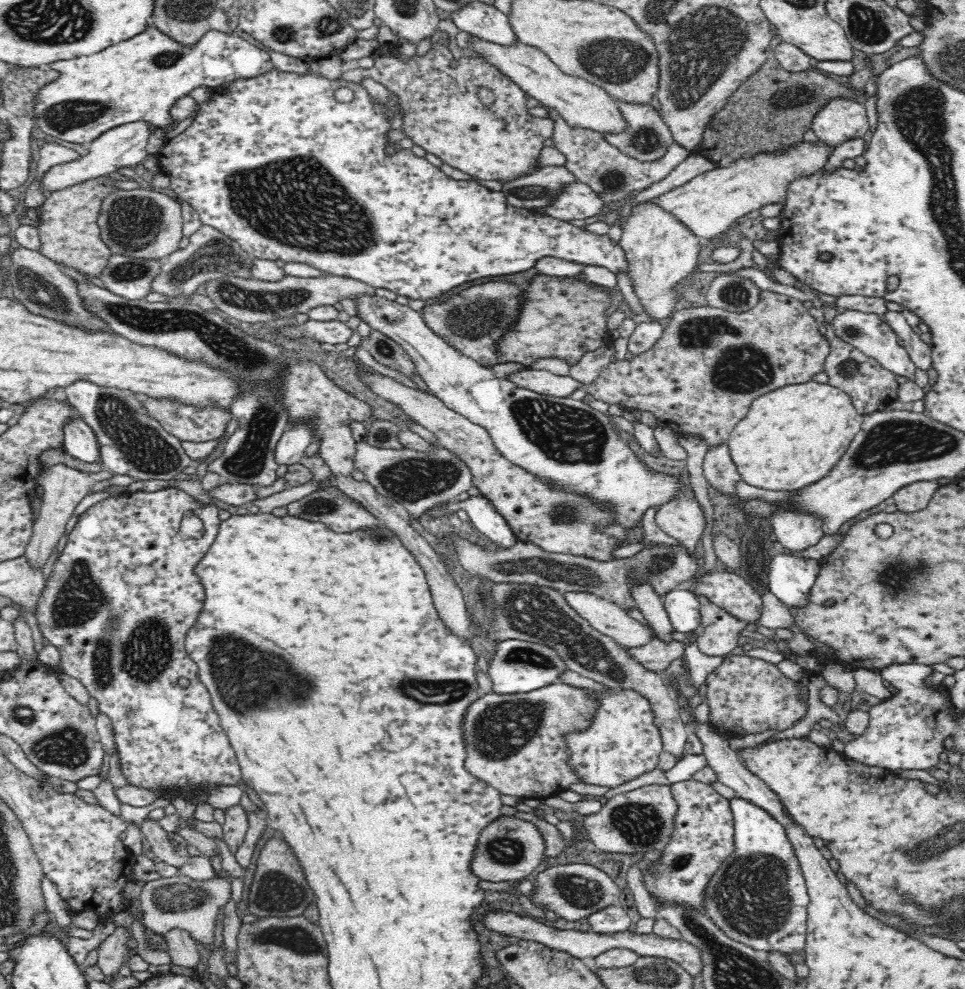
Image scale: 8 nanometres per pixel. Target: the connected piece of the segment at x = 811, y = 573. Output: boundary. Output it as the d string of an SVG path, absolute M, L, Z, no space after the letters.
M777 553L770 558L769 591L786 606L805 603L810 587L820 572L821 561L794 553Z

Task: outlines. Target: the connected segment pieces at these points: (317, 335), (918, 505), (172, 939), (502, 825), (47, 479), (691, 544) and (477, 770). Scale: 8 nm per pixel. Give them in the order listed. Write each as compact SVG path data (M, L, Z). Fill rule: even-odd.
M310 319L299 327L286 327L283 330L286 336L307 335L315 338L318 342L327 342L330 344L344 344L352 338L355 330L347 326L345 322L329 320L328 322L320 322Z
M920 481L904 486L893 495L896 511L908 515L925 510L938 488L936 481Z
M174 928L164 935L168 941L168 953L173 964L195 970L202 960L198 943L185 930L179 928Z
M499 817L480 831L470 870L479 880L488 882L513 882L528 876L543 860L544 839L542 829L535 822Z
M56 464L56 466L40 470L36 477L36 484L42 486L45 492L38 518L33 525L30 543L24 554L32 563L32 567L42 567L45 564L57 546L60 536L64 534L67 522L74 515L76 507L91 492L94 483L98 480L106 480L110 475L108 469L97 473L85 473L64 464Z
M679 497L656 509L655 521L662 532L694 554L698 541L711 526L708 526L704 516L706 515L695 498Z
M561 682L548 683L547 685L541 686L540 688L531 690L527 693L520 694L496 694L496 693L486 693L482 697L478 697L476 701L471 702L465 710L465 715L463 716L461 722L461 731L463 734L464 750L466 750L466 760L463 767L466 769L468 774L475 776L478 780L484 781L486 784L495 788L500 794L507 794L508 796L518 796L521 799L525 798L543 798L550 797L562 790L566 789L569 784L574 784L574 782L579 782L579 778L571 772L569 766L566 763L568 760L568 755L566 755L566 745L563 741L563 734L566 731L573 731L574 729L583 729L586 725L589 725L590 721L593 721L595 716L593 712L595 711L595 700L589 698L590 690L583 690L580 687L573 687L568 684Z

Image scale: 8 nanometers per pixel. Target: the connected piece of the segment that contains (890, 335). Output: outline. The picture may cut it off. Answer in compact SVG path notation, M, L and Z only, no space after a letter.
M855 310L842 311L834 318L833 330L842 340L854 345L866 356L875 358L884 368L895 375L904 376L907 381L915 382L917 366L908 351L898 344L898 335L888 323L883 323L883 316L863 313Z

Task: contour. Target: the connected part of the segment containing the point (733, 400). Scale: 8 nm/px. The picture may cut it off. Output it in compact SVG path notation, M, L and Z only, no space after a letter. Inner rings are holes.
M761 290L760 294L760 302L758 302L752 310L740 314L737 312L726 312L721 308L714 308L708 305L698 308L684 308L672 312L665 322L662 338L660 338L652 348L649 348L646 352L635 354L631 360L620 360L617 358L611 360L601 369L594 381L584 385L587 394L592 396L594 400L604 402L604 404L608 404L608 406L618 404L618 406L622 406L624 410L650 412L650 414L656 416L659 426L669 428L672 432L676 432L681 436L685 435L699 438L699 440L706 445L707 449L727 444L732 429L740 420L746 418L749 406L755 398L782 388L783 386L788 386L789 384L800 384L801 382L812 380L813 374L824 372L823 364L826 355L830 352L828 339L818 331L820 323L814 319L814 316L812 316L810 310L804 306L803 302L792 296L776 294L775 292L768 292L767 290Z

